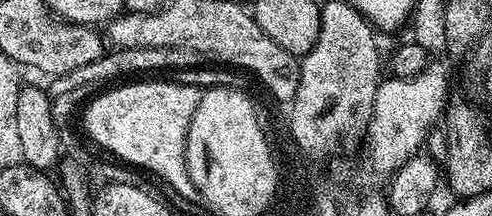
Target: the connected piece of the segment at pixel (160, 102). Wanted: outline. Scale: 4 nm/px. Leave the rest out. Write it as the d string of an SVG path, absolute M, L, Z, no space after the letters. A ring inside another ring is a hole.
M130 80L103 89L106 91L99 98L91 97L84 110L86 134L126 166L149 172L166 186L170 185L182 198L197 199L198 189L192 184L192 176L188 176L186 167L186 141L203 91L177 80L142 81L146 80Z

